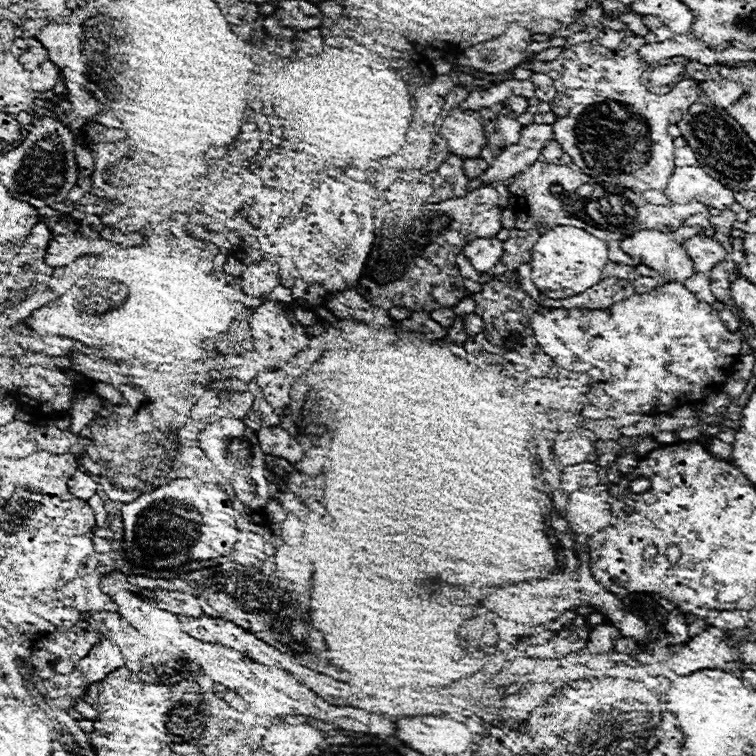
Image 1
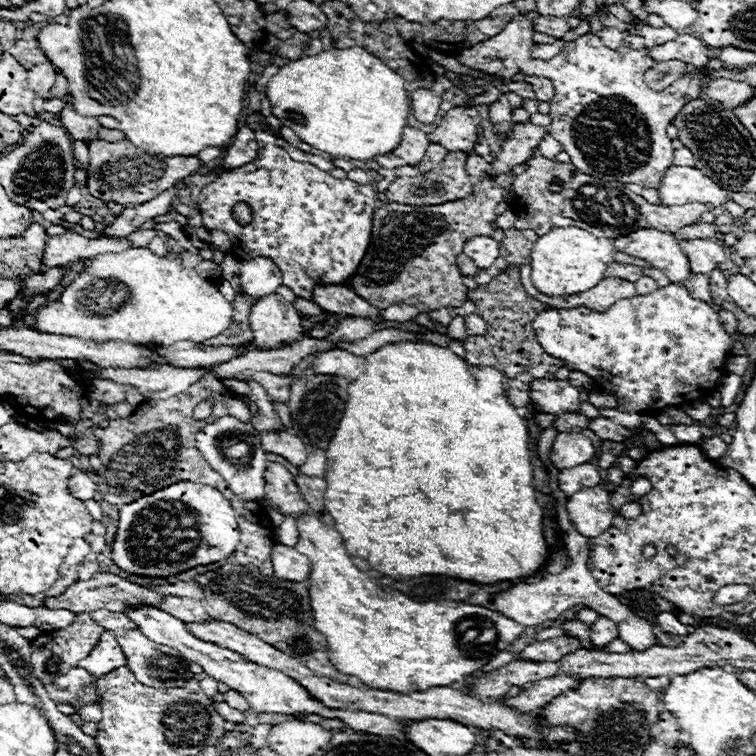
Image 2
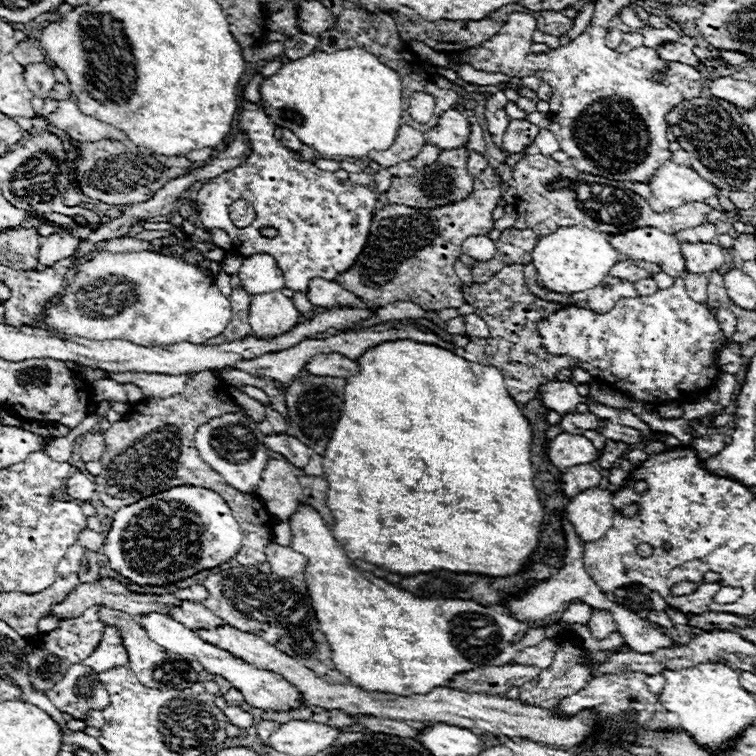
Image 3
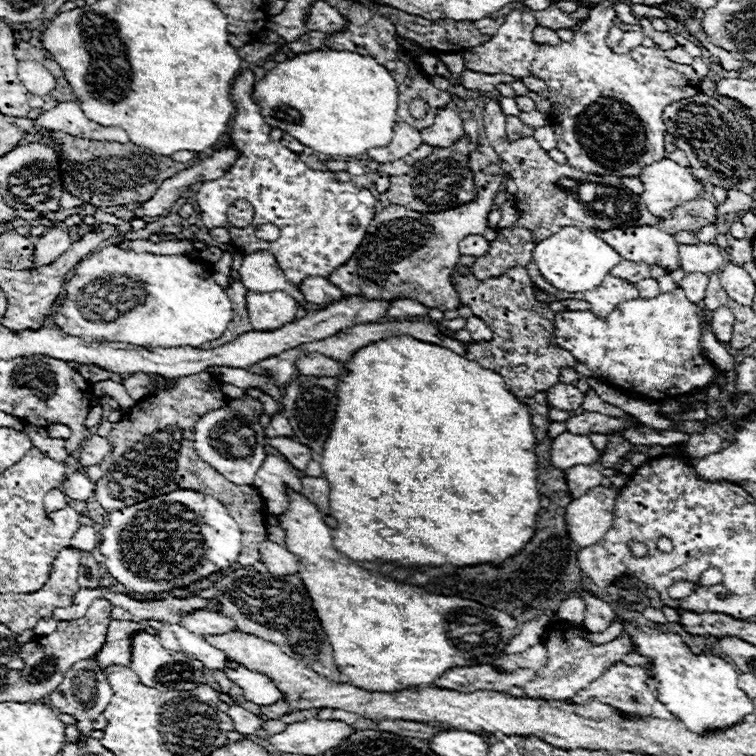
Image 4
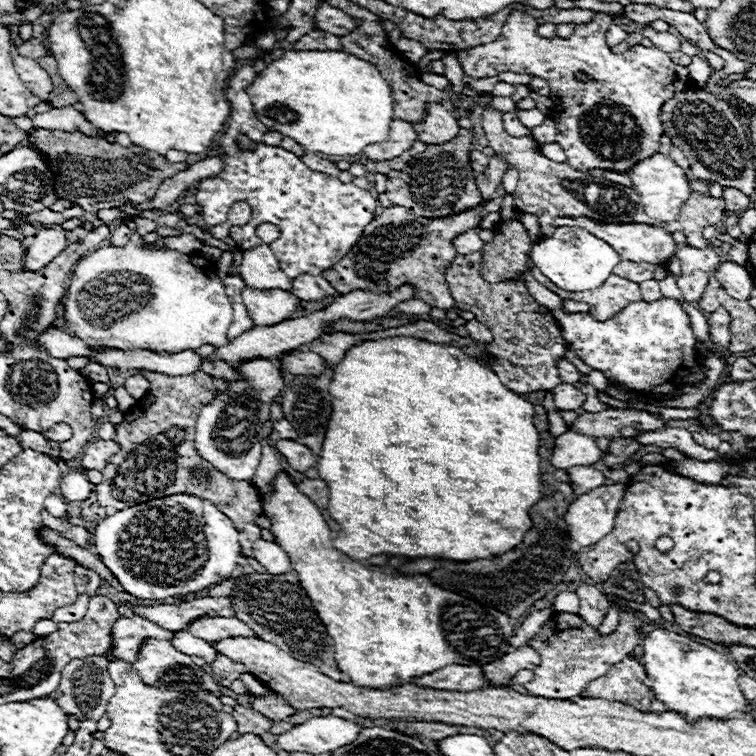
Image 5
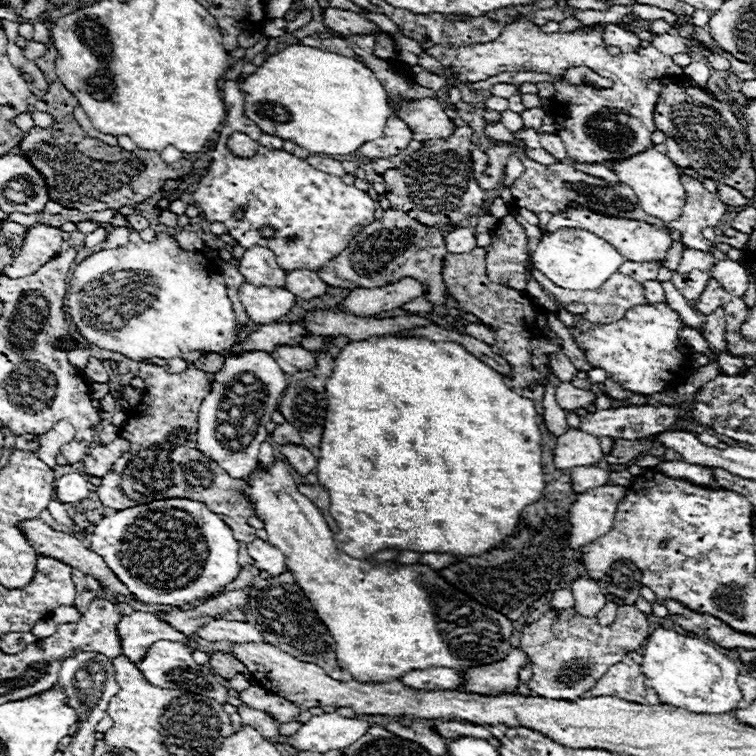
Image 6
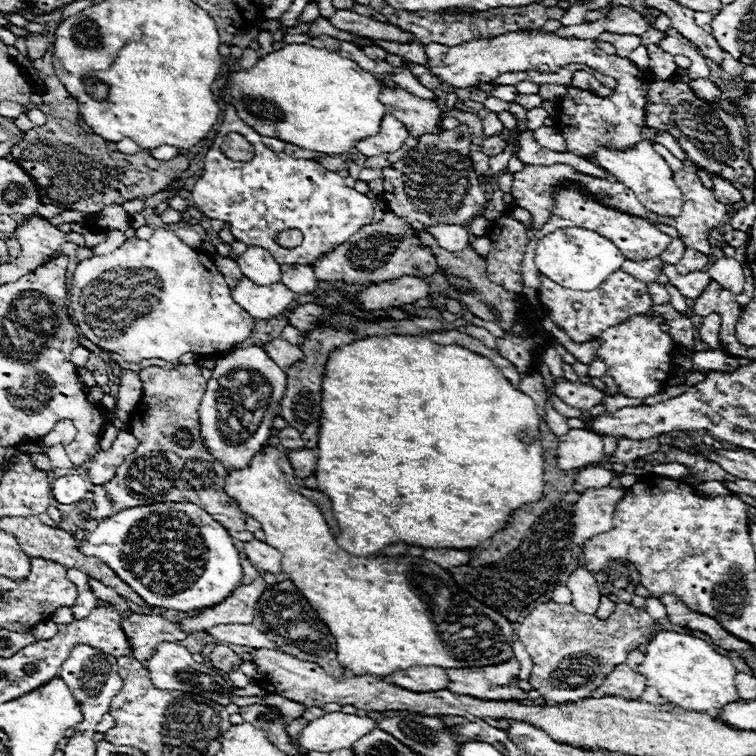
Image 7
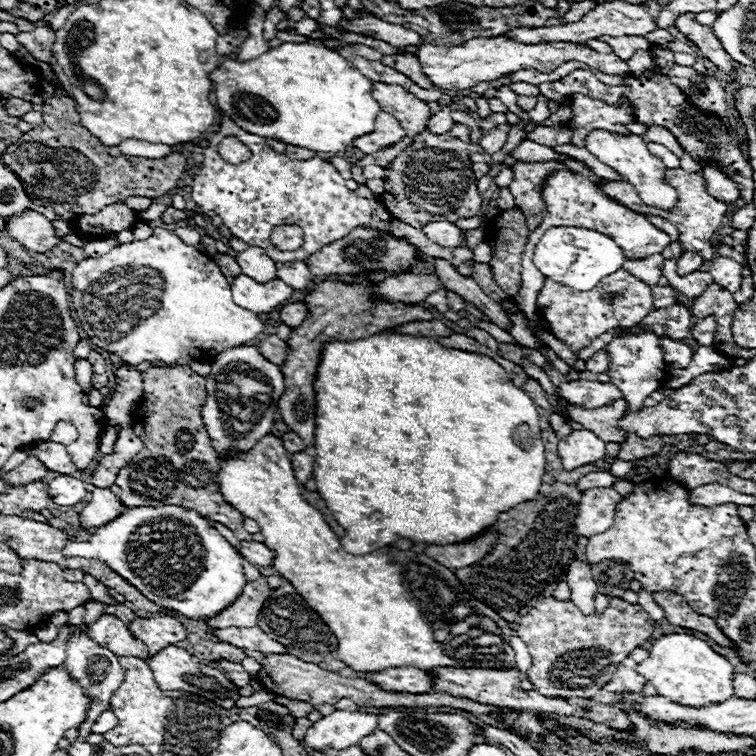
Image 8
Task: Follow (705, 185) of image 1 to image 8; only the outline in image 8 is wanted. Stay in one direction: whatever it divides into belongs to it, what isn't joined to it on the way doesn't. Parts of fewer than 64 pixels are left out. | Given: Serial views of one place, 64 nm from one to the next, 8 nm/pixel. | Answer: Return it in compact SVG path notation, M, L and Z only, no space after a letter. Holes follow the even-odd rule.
M594 130L586 136L586 150L592 152L600 162L604 162L610 168L614 168L616 172L620 172L628 184L636 184L636 192L640 192L640 198L644 202L648 202L650 206L656 206L662 210L670 210L674 206L676 190L670 188L668 184L664 184L666 166L648 152L646 142L640 136L636 136L636 134L622 136L622 134L612 134L608 130Z

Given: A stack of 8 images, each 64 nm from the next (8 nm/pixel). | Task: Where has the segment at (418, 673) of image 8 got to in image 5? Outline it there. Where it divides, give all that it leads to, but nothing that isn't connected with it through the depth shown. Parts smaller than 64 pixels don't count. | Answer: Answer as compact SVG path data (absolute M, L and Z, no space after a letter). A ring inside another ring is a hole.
M446 666L442 670L436 670L432 674L416 676L412 684L424 686L424 688L434 688L434 690L460 690L460 692L470 692L476 688L484 688L484 678L480 672L480 666Z

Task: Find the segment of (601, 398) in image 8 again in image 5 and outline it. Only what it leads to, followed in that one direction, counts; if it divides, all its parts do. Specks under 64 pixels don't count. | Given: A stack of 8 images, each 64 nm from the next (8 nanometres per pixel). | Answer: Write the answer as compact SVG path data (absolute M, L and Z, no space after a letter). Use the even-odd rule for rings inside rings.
M564 382L552 388L552 396L558 410L578 410L586 402L586 396L578 388Z

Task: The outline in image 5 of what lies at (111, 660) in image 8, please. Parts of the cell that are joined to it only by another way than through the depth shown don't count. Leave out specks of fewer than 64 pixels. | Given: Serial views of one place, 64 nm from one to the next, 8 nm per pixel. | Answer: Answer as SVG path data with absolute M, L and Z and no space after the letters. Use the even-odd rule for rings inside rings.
M86 656L72 660L62 670L62 680L56 688L56 702L60 708L64 708L68 714L74 714L78 720L100 720L106 714L110 698L116 694L116 686L112 678L108 676L108 660L104 656ZM70 698L76 698L76 702L70 702ZM90 698L90 700L88 700Z

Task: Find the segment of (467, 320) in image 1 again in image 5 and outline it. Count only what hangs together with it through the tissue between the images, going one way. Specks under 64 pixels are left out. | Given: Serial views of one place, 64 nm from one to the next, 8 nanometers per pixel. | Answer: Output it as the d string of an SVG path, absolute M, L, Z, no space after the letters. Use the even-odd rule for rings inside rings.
M478 320L466 322L466 330L468 330L468 334L470 334L474 340L484 340L486 344L492 342L492 332L490 332L484 324L480 324Z

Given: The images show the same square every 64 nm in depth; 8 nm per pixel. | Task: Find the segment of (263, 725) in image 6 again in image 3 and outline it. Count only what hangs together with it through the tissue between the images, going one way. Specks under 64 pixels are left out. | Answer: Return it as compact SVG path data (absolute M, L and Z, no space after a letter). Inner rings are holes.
M228 706L228 708L224 710L224 714L228 716L230 724L234 724L234 726L238 726L238 728L250 728L250 726L254 726L252 714L244 712L244 710L238 708L238 706Z

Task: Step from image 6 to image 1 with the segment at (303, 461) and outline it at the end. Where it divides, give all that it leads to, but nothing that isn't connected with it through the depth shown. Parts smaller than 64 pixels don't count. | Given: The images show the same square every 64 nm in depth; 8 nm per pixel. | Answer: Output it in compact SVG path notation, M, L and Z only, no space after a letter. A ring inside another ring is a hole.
M280 424L258 430L258 440L260 440L260 448L276 458L284 458L292 464L304 458L304 448L300 446L300 442L292 438L290 432L284 430Z

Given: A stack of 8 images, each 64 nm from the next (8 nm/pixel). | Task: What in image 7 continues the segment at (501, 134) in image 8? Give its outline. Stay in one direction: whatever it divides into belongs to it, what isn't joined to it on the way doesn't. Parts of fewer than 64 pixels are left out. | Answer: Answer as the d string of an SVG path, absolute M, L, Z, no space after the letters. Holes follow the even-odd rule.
M498 134L496 136L486 136L484 142L482 142L482 152L488 154L488 156L494 156L494 154L502 152L504 146L506 146L506 140L502 136L498 136Z

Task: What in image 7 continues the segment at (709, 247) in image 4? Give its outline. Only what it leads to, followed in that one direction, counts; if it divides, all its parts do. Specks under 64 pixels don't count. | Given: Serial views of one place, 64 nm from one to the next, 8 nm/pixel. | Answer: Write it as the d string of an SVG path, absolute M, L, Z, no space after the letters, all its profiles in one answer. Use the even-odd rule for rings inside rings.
M686 250L684 256L680 258L680 262L676 264L676 270L680 274L688 274L694 270L704 270L708 266L708 256L696 252L696 250Z

